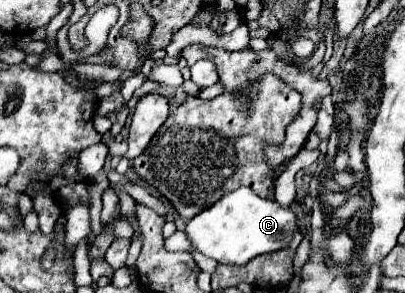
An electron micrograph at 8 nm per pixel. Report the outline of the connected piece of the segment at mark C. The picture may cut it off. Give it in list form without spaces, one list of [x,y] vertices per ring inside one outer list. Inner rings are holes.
[[[239,187],[191,219],[185,231],[195,249],[217,263],[245,265],[257,255],[287,249],[297,229],[297,213],[291,207],[281,207],[275,199],[263,199],[249,187]]]

